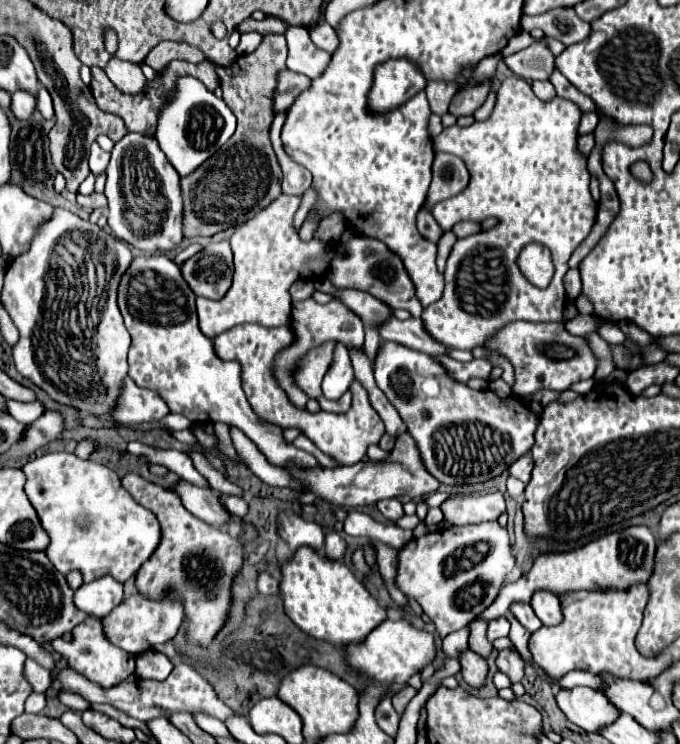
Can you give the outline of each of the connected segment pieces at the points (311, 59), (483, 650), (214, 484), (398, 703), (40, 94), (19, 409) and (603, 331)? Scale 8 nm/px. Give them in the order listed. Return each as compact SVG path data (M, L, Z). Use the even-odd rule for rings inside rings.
M293 26L287 28L287 44L289 44L289 58L287 58L287 68L301 72L305 76L309 76L311 80L321 76L325 72L325 68L331 62L329 52L321 52L321 54L299 54L299 48L293 48Z
M481 620L471 622L471 638L469 638L469 648L471 648L473 652L477 652L479 656L489 658L489 654L491 654L493 646L491 646L491 642L487 640L485 632L487 632L487 622L481 622Z
M191 451L188 455L192 457L191 459L197 471L209 482L211 488L207 490L211 490L211 494L215 498L217 498L215 492L240 497L243 495L243 490L229 482L222 474L219 474L200 452L198 454L196 451Z
M408 686L403 691L395 694L392 697L392 704L399 712L399 714L403 714L403 710L405 710L405 706L409 704L410 700L415 696L415 689L411 686Z
M39 86L39 90L37 90L37 110L39 110L45 118L53 118L51 96L49 96L49 92L47 92L43 86Z
M6 400L6 404L9 414L27 425L33 423L44 412L43 405L37 400L29 403Z
M605 322L603 326L599 326L597 334L599 334L603 340L611 342L611 344L621 344L621 342L623 342L623 334L621 334L621 330L619 330L619 326L617 326L615 322Z

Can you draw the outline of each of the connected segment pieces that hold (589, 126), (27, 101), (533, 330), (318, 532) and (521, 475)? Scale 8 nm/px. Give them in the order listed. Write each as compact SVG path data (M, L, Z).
M587 112L587 114L583 114L583 118L581 118L581 134L593 132L595 126L597 126L597 122L599 122L597 112Z
M27 90L13 92L11 110L13 110L13 114L17 118L29 118L29 114L33 114L33 110L35 110L35 98L33 98L33 94L27 92Z
M511 322L493 342L489 342L491 350L505 354L515 368L515 384L513 394L517 396L533 396L541 390L565 392L571 384L589 380L595 376L599 358L593 354L587 338L573 336L565 330L565 324L531 324L531 322Z
M279 514L279 536L289 544L293 552L303 546L313 550L321 550L325 542L325 534L317 522L303 520L297 514Z
M525 454L525 456L519 458L517 462L513 462L513 466L509 468L509 474L511 474L513 478L521 480L523 484L527 484L529 478L531 478L531 470L533 470L533 460L531 460L529 454Z

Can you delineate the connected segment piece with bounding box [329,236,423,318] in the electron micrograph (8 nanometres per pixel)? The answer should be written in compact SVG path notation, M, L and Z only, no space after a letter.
M353 236L345 244L345 252L347 254L343 258L335 258L331 262L329 280L331 280L331 284L335 288L357 288L357 290L365 290L365 292L373 294L375 298L387 302L393 310L403 308L403 310L409 310L413 318L421 318L423 306L421 306L421 302L417 302L419 298L415 296L415 288L413 288L413 282L409 278L409 272L407 272L403 260L393 250L389 250L377 238Z

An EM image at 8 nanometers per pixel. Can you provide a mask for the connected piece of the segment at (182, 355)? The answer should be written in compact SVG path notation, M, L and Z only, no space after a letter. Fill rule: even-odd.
M167 256L133 258L119 284L119 310L131 334L129 376L141 386L155 390L173 414L183 414L191 422L225 422L243 430L265 458L275 466L295 462L297 466L317 466L317 460L283 440L281 428L255 416L241 388L241 364L219 360L213 342L197 326L195 294L181 276L179 266Z

